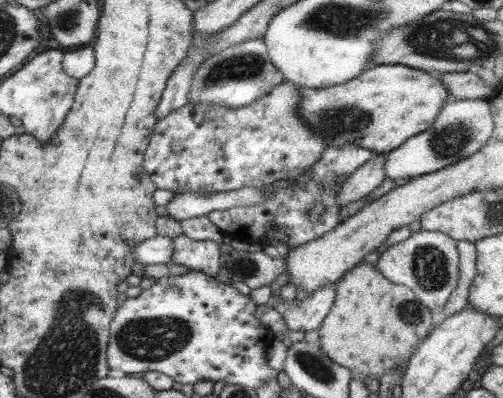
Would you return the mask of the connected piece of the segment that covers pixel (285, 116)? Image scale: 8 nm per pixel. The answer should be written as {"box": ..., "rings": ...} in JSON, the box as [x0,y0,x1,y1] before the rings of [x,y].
{"box":[144,83,328,194],"rings":[[[287,83],[276,85],[252,104],[233,109],[188,101],[183,107],[157,120],[144,155],[146,174],[151,176],[157,189],[168,189],[175,194],[187,191],[228,192],[243,187],[261,190],[279,179],[298,179],[322,158],[328,148],[325,139],[306,124],[299,111],[300,103],[300,89]]]}

